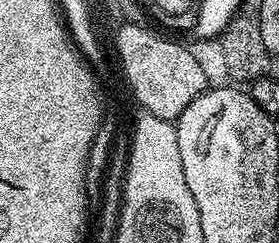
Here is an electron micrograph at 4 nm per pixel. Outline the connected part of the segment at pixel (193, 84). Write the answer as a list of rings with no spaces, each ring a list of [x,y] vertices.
[[[146,24],[119,25],[113,48],[120,52],[123,64],[122,76],[135,96],[142,112],[152,113],[166,121],[178,121],[181,111],[197,99],[209,82],[202,71],[203,61],[195,58],[183,45],[170,41],[167,37],[158,37],[147,30]]]

